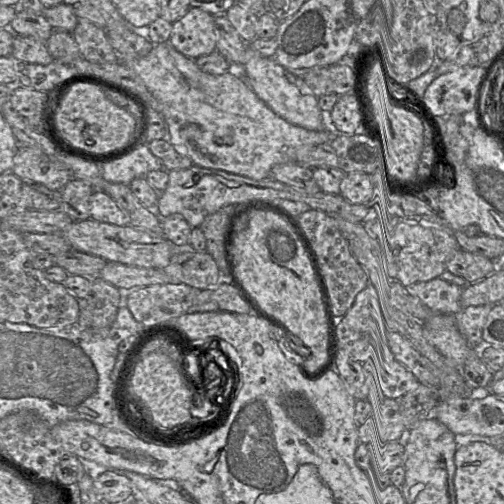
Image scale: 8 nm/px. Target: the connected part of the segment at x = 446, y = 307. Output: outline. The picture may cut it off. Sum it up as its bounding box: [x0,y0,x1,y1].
[407,278,463,315]

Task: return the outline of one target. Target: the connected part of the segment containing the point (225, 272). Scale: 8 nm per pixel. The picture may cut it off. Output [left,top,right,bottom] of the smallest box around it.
[199,205,256,282]

